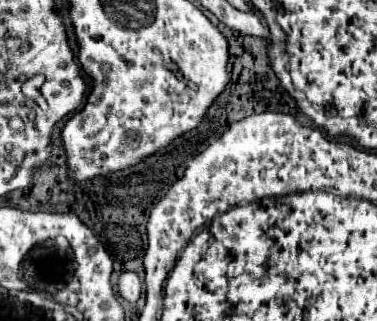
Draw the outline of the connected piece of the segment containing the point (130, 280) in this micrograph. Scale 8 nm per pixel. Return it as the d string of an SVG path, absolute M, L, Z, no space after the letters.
M133 271L121 273L121 277L119 277L119 297L123 297L129 303L137 303L141 289L143 289L143 285L141 285L141 279L139 279L137 273L133 273Z

